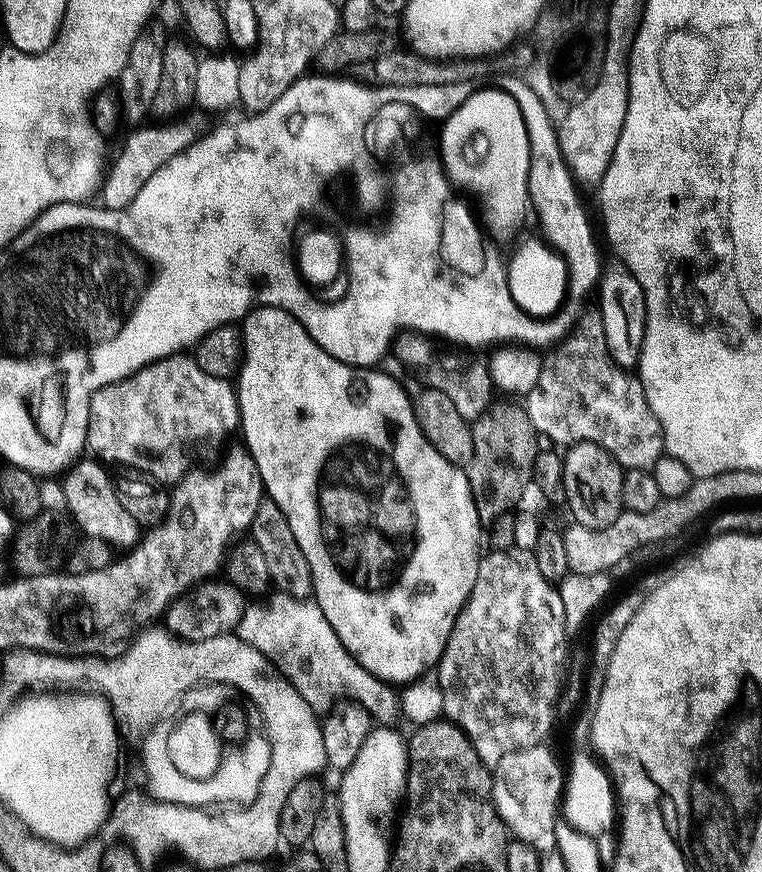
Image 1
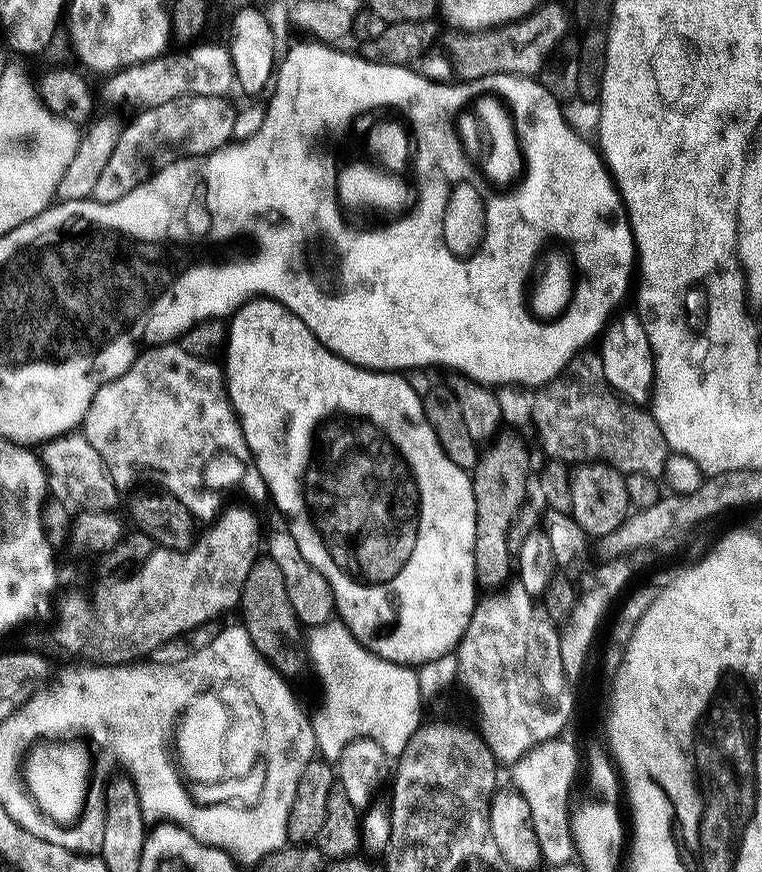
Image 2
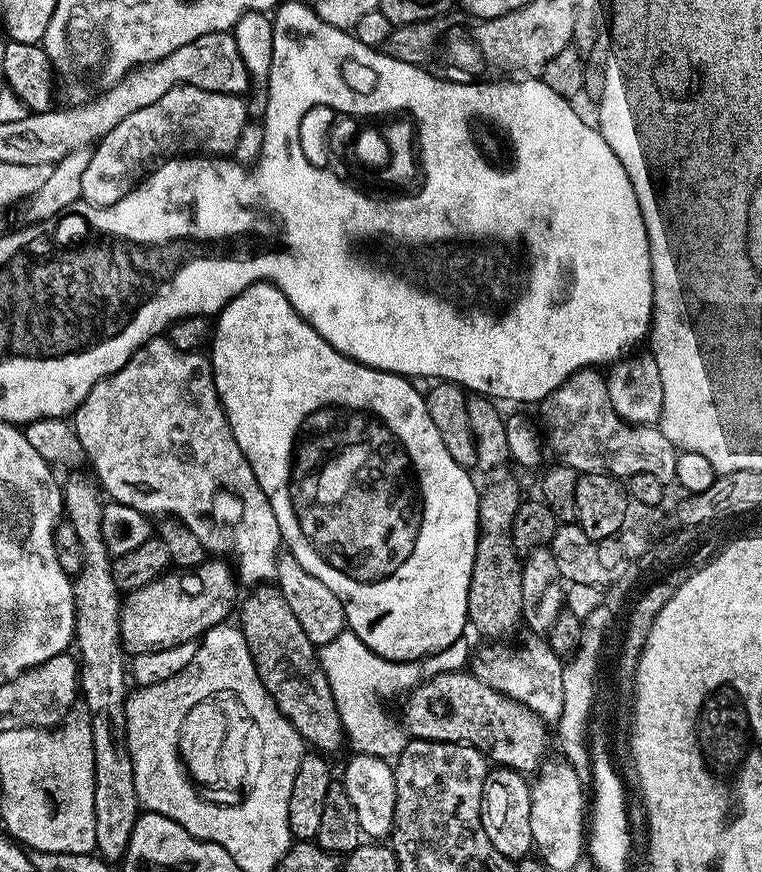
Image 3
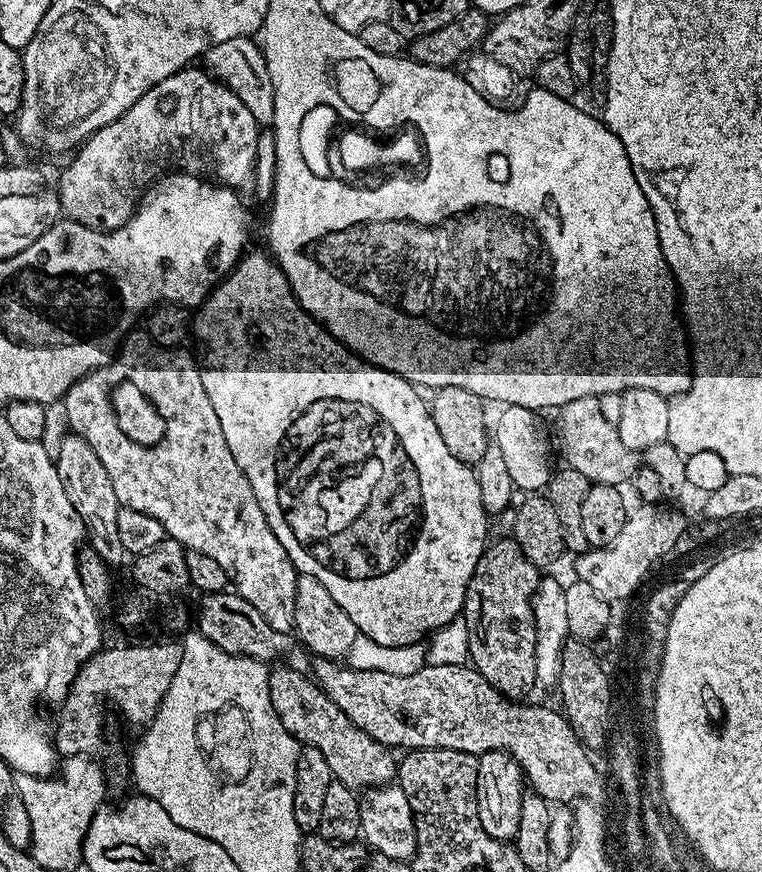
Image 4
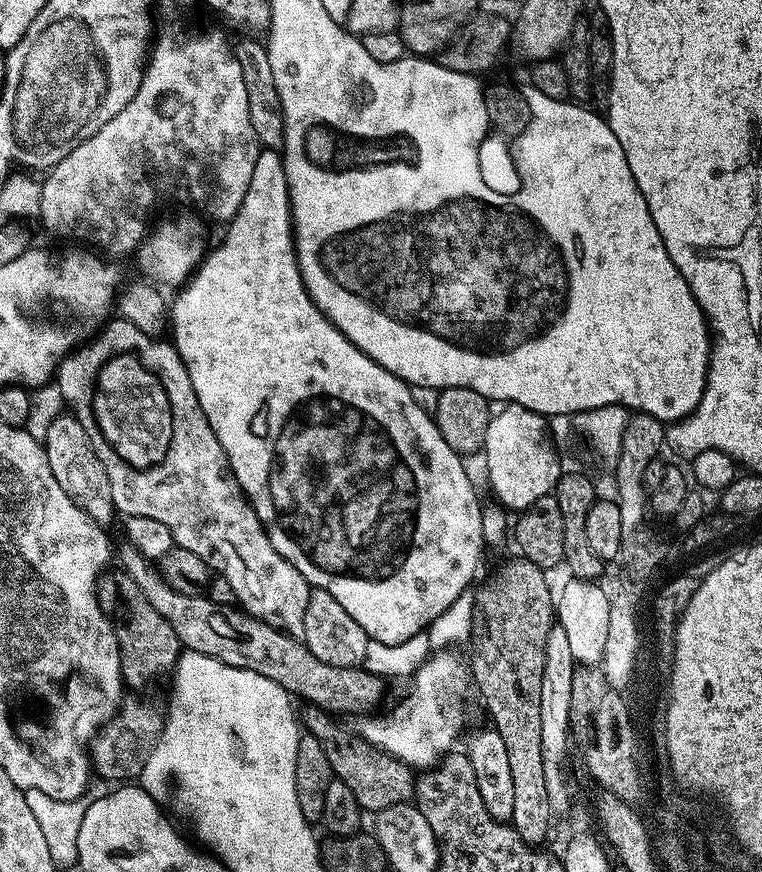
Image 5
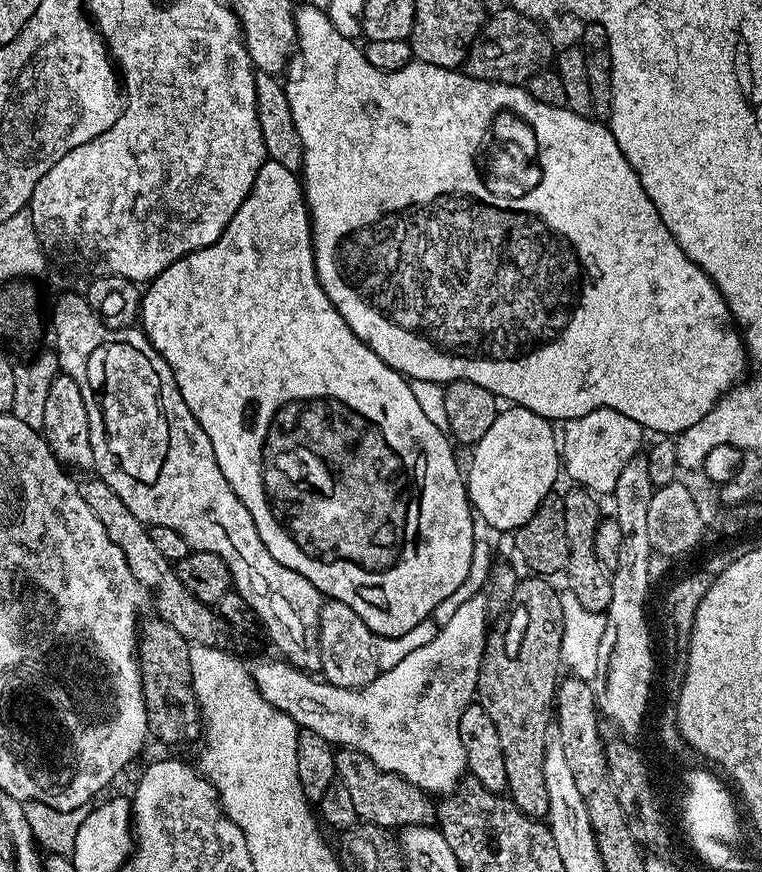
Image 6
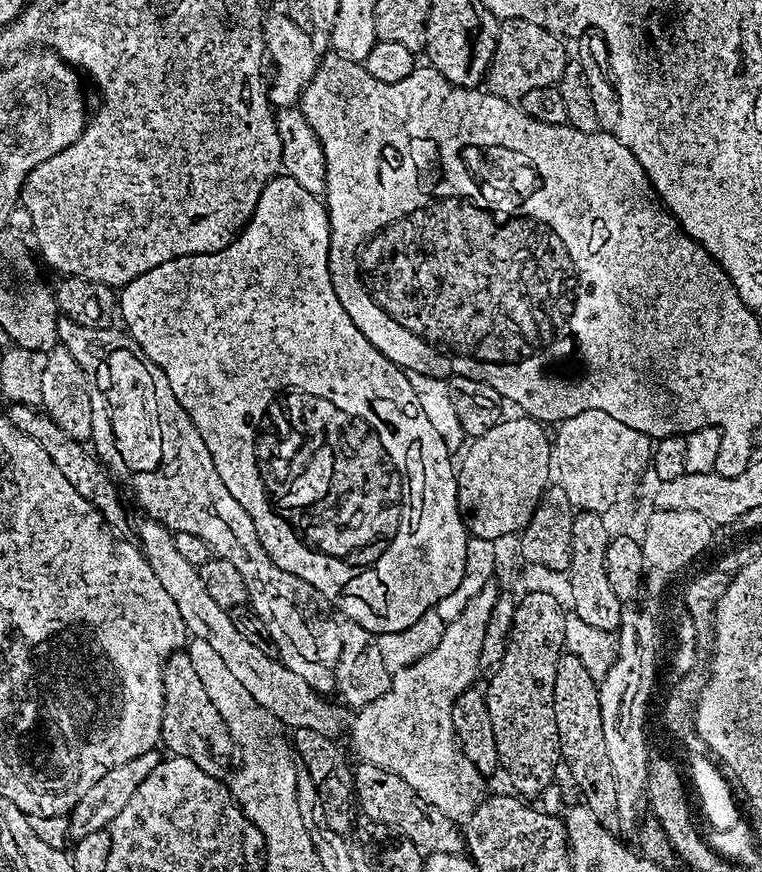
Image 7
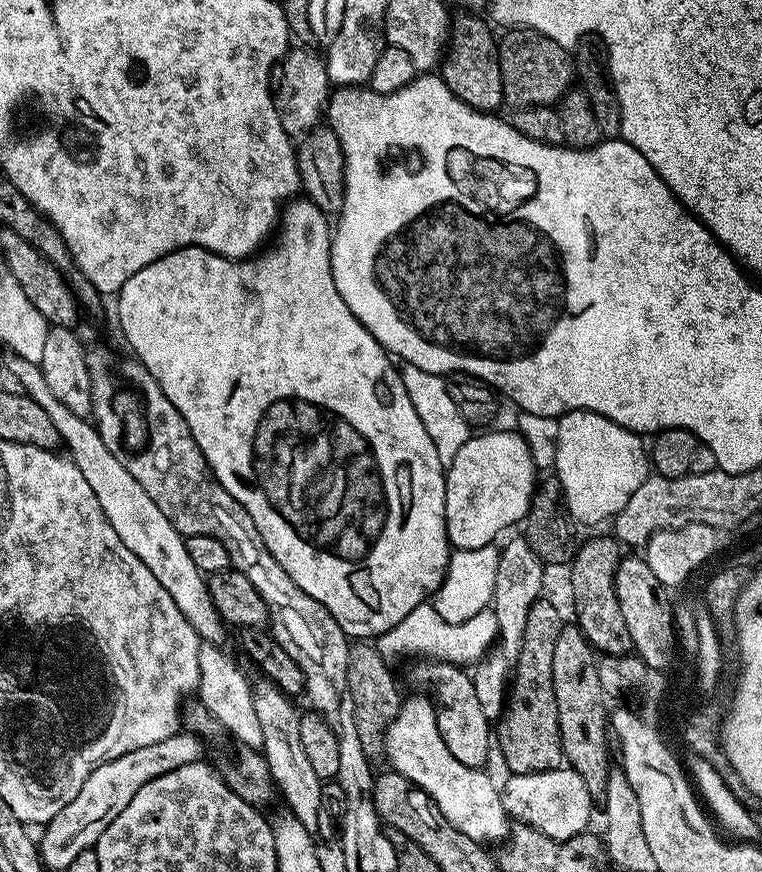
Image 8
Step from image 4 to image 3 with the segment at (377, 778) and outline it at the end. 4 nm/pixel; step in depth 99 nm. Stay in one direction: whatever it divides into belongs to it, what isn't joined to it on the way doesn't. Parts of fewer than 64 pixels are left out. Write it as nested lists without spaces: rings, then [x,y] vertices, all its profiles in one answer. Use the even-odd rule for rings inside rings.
[[[275,583],[258,584],[238,604],[238,627],[243,632],[262,686],[271,694],[277,708],[298,730],[301,738],[321,753],[345,747],[344,727],[330,690],[330,682],[320,665],[317,645],[306,638],[306,630],[294,618],[286,598]]]

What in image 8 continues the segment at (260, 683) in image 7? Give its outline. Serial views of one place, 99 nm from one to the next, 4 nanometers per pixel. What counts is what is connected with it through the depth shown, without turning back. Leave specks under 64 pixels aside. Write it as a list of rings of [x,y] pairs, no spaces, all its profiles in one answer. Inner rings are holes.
[[[12,364],[12,368],[16,368],[19,387],[24,395],[34,398],[34,402],[38,402],[38,406],[42,406],[42,410],[50,414],[50,422],[54,422],[63,447],[68,447],[67,455],[76,463],[78,470],[82,470],[82,478],[86,478],[90,490],[94,490],[94,498],[98,498],[98,506],[102,506],[102,514],[106,514],[118,538],[122,538],[122,543],[133,554],[138,554],[138,558],[142,558],[146,566],[150,566],[150,574],[154,574],[154,578],[162,582],[166,594],[174,598],[174,606],[182,610],[201,641],[223,645],[226,625],[210,598],[205,574],[194,566],[184,535],[177,530],[174,522],[170,522],[170,518],[166,518],[166,514],[162,514],[162,510],[158,510],[158,502],[154,502],[154,498],[150,498],[150,494],[142,490],[142,482],[138,482],[138,478],[134,478],[134,474],[130,474],[130,470],[126,470],[126,466],[122,466],[122,462],[118,462],[118,458],[110,454],[95,423],[74,414],[74,410],[66,410],[66,406],[62,406],[62,402],[54,398],[46,383],[46,374],[42,374],[39,364]]]

